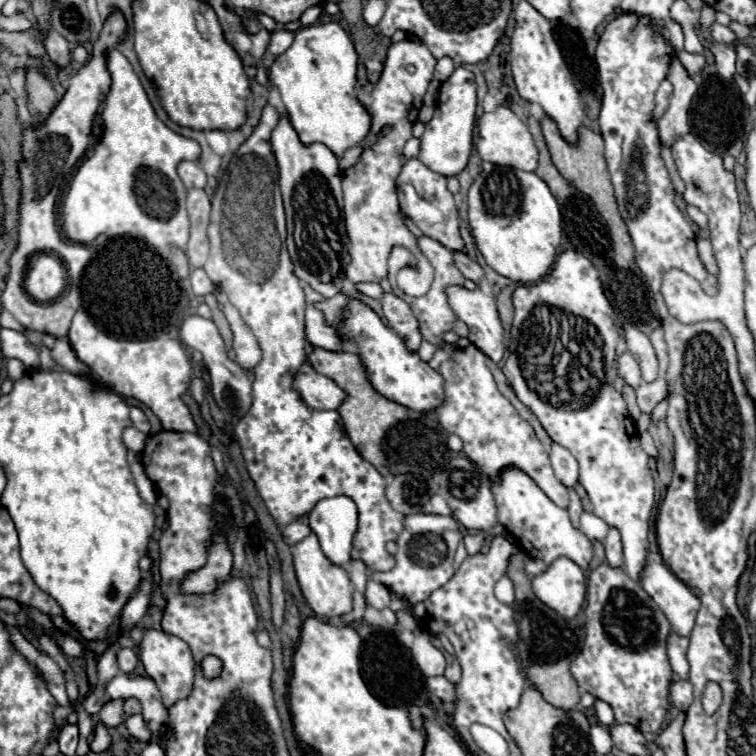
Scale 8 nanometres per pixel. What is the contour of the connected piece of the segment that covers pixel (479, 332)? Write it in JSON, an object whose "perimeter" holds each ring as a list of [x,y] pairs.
{"perimeter":[[[457,284],[447,286],[447,298],[449,298],[449,306],[457,314],[457,318],[463,320],[469,326],[469,336],[467,338],[485,356],[489,356],[493,362],[499,362],[503,358],[503,352],[505,352],[505,342],[503,342],[503,326],[499,322],[497,308],[495,308],[495,298],[485,296],[481,290],[467,290],[465,286],[457,286]]]}

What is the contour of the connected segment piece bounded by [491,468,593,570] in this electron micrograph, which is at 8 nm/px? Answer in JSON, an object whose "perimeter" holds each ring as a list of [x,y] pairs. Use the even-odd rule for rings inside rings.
{"perimeter":[[[507,468],[499,476],[499,482],[491,484],[491,490],[495,496],[499,522],[521,542],[531,558],[539,558],[545,564],[551,564],[555,558],[565,556],[573,560],[579,568],[589,568],[593,556],[593,546],[589,538],[569,522],[567,510],[555,506],[529,476],[525,476],[517,468]]]}

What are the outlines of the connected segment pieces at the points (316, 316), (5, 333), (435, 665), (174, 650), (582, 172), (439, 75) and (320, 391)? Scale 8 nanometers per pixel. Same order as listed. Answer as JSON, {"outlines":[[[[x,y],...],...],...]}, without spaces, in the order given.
{"outlines":[[[[309,306],[305,312],[305,334],[313,346],[325,350],[341,350],[341,338],[337,336],[335,328],[325,326],[323,314],[313,306]]],[[[9,328],[1,330],[1,352],[5,358],[21,360],[27,366],[27,370],[39,368],[39,356],[33,344],[17,330],[9,330]]],[[[423,628],[415,630],[415,642],[411,646],[411,654],[413,654],[417,666],[421,668],[421,672],[427,678],[443,674],[443,670],[445,670],[445,656],[431,644],[427,630],[423,630]]],[[[145,630],[143,634],[143,642],[141,642],[141,660],[143,660],[143,666],[145,666],[145,672],[149,674],[149,678],[155,680],[161,696],[163,696],[163,706],[165,708],[171,708],[177,700],[185,698],[189,692],[191,692],[191,686],[193,686],[193,668],[195,668],[195,662],[191,658],[191,650],[189,646],[179,640],[177,636],[171,636],[171,634],[165,634],[165,632],[157,632],[157,630]]],[[[545,116],[541,120],[541,130],[543,130],[543,136],[547,140],[547,148],[549,148],[549,154],[553,158],[553,164],[557,166],[561,176],[565,180],[569,180],[577,190],[587,194],[595,202],[595,206],[597,206],[599,214],[603,216],[603,220],[607,222],[607,228],[609,228],[609,234],[611,234],[611,242],[613,242],[613,262],[617,266],[621,266],[621,268],[633,268],[633,264],[635,264],[633,244],[631,244],[627,226],[625,226],[623,218],[617,212],[617,202],[615,202],[615,196],[613,196],[609,170],[607,170],[607,164],[605,164],[605,158],[603,158],[603,138],[601,138],[601,134],[595,134],[591,128],[581,126],[579,132],[577,132],[579,134],[577,142],[571,144],[561,136],[557,124],[549,116]]],[[[441,58],[441,60],[437,60],[437,66],[435,66],[435,74],[433,74],[433,78],[435,78],[437,82],[445,82],[445,80],[451,76],[453,70],[455,70],[453,60],[451,60],[451,58]]],[[[317,372],[295,374],[293,390],[299,392],[303,402],[315,410],[337,410],[345,400],[345,392],[331,378]]]]}

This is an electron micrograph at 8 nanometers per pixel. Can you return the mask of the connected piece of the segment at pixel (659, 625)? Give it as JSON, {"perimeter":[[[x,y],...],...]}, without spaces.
{"perimeter":[[[607,562],[589,572],[587,578],[587,636],[581,654],[571,664],[571,674],[583,692],[605,700],[613,712],[615,722],[633,724],[645,734],[657,734],[669,710],[669,686],[673,670],[667,658],[667,636],[671,626],[659,606],[647,596],[639,582],[631,580],[623,568],[615,568]]]}

